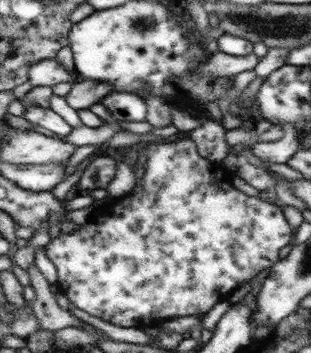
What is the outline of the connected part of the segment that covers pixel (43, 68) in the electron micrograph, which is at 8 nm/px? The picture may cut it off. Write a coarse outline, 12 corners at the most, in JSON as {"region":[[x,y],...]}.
{"region":[[55,59],[38,63],[31,71],[35,87],[84,80],[77,69],[66,71]]}

